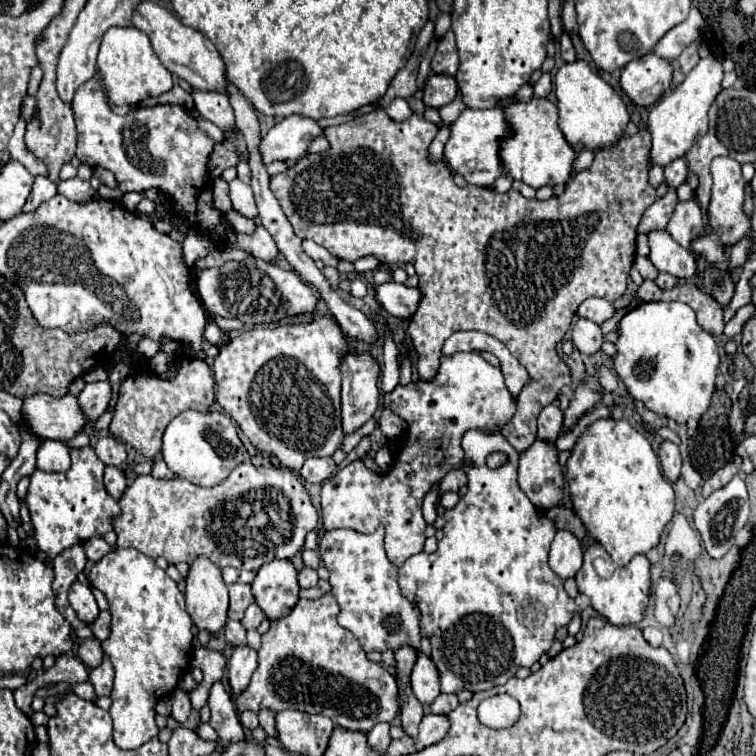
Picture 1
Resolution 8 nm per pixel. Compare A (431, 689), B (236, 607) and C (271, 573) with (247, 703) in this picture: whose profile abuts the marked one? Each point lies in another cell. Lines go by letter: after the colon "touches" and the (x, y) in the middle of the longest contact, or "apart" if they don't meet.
A: touches (345, 627)
B: apart
C: touches (287, 613)

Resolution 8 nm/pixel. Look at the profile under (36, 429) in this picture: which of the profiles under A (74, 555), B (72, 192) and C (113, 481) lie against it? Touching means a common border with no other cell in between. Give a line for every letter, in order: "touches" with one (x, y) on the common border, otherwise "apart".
A: apart
B: apart
C: apart

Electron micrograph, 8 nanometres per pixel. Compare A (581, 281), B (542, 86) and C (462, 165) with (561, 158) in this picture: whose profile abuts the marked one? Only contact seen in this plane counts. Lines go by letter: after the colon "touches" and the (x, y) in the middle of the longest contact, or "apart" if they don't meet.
A: touches (565, 183)
B: touches (540, 97)
C: touches (502, 137)

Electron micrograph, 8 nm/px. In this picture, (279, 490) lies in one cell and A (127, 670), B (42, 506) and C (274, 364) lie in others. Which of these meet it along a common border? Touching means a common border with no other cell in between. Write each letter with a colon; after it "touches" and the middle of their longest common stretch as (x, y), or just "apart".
A: touches (137, 550)
B: touches (117, 515)
C: touches (287, 468)

